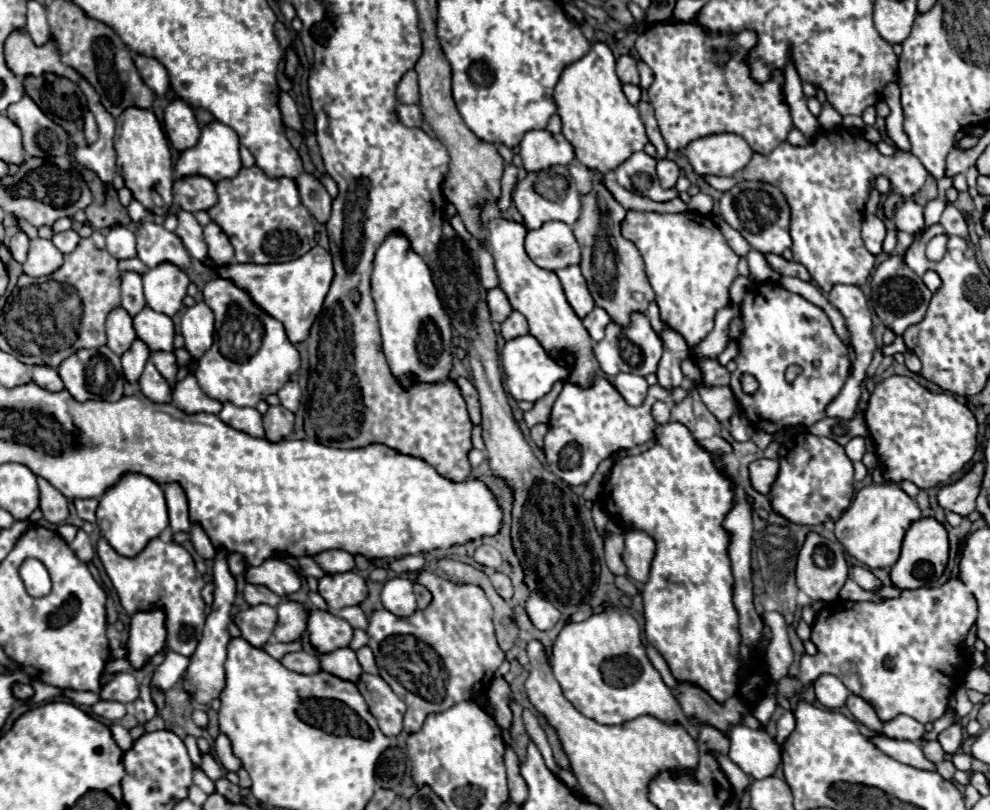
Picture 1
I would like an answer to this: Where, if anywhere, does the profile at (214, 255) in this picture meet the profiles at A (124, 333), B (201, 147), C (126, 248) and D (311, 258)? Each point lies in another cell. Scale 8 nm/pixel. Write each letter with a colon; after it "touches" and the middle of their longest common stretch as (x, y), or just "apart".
A: apart
B: apart
C: apart
D: touches (223, 266)

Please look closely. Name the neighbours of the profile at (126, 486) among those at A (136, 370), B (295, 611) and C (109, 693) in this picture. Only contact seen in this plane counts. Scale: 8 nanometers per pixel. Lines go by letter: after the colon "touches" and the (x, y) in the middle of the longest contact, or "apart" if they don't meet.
A: apart
B: apart
C: apart

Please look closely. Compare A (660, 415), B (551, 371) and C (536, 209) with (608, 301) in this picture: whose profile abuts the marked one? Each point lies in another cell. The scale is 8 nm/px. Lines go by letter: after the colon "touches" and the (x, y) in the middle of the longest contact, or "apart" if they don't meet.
A: apart
B: apart
C: touches (580, 210)

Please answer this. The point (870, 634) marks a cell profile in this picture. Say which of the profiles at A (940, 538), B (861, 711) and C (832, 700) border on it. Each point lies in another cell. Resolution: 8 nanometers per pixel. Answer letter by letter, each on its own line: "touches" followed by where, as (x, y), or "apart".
A: touches (917, 588)
B: touches (869, 704)
C: touches (837, 678)

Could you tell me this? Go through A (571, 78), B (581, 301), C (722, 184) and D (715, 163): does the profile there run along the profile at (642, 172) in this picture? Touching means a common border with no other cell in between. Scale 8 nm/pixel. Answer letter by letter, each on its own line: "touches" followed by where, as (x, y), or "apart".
A: touches (628, 158)
B: apart
C: apart
D: apart

